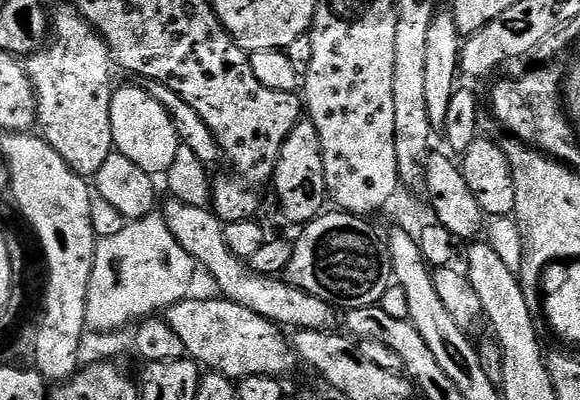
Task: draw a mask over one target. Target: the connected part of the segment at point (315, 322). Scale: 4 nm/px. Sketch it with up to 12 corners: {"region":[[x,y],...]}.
{"region":[[173,197],[178,245],[234,301],[286,329],[325,331],[331,304],[259,275],[226,245],[215,211]]}

